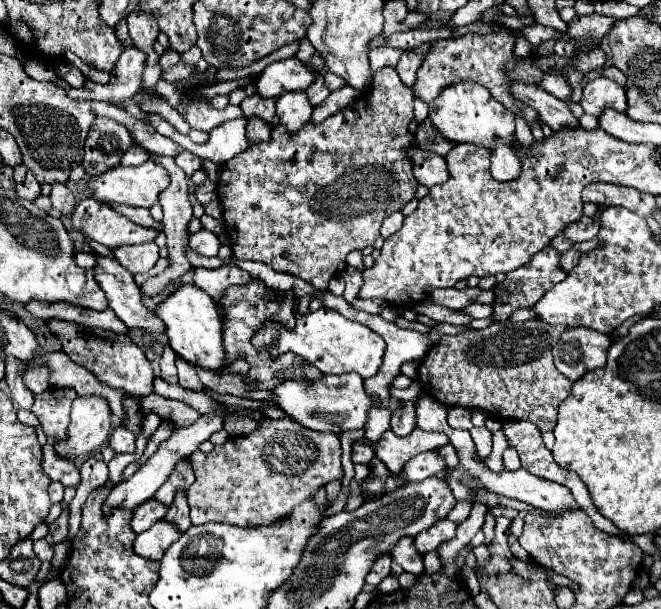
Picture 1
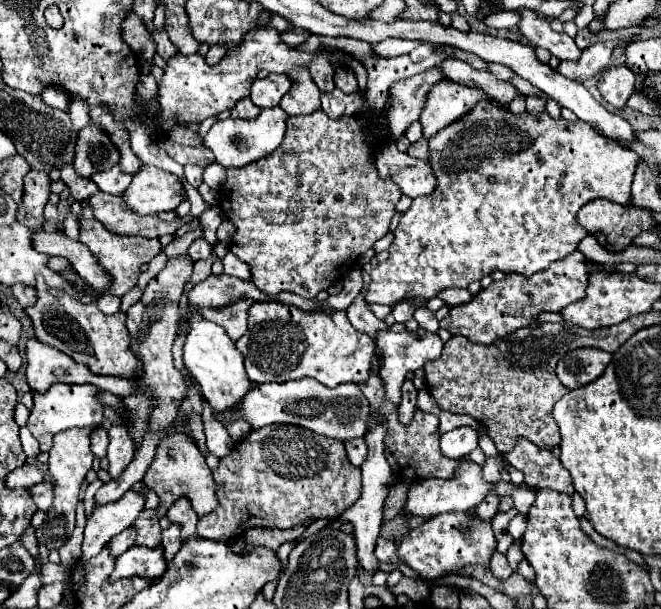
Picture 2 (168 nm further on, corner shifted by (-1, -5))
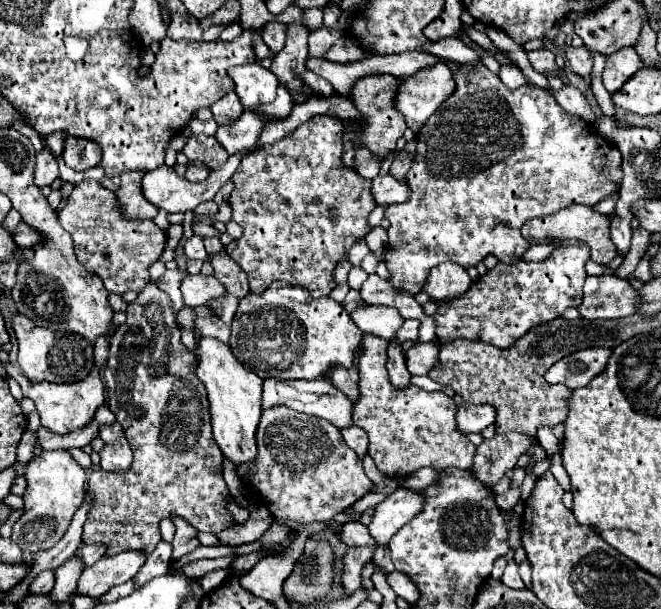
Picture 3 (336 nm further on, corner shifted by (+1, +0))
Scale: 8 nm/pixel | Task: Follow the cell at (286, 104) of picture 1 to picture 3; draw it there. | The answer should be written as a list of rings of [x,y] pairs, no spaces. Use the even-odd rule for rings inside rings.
[[[288,23],[286,25],[286,45],[276,57],[272,59],[270,71],[278,77],[280,83],[290,85],[290,91],[294,93],[294,103],[304,103],[310,95],[302,95],[302,81],[296,77],[300,71],[306,71],[304,61],[308,57],[308,33],[310,29],[300,23]]]

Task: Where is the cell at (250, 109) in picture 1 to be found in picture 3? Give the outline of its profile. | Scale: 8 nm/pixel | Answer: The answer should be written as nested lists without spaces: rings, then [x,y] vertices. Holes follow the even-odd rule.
[[[228,91],[222,99],[218,99],[212,107],[210,107],[214,121],[218,125],[230,125],[238,119],[238,115],[242,115],[242,103],[238,101],[238,95],[234,91]]]

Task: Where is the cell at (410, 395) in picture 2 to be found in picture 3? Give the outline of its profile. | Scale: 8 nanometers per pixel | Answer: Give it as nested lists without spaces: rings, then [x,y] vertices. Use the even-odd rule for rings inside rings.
[[[390,341],[388,345],[388,361],[386,361],[386,369],[390,375],[390,383],[394,387],[406,387],[410,385],[410,373],[406,369],[406,361],[404,361],[404,353],[402,353],[402,345],[398,341]]]

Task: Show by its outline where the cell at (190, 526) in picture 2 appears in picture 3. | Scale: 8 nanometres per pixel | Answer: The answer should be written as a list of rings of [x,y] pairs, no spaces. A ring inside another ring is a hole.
[[[172,517],[172,521],[176,525],[176,537],[172,541],[174,551],[172,551],[172,561],[170,563],[174,563],[176,559],[188,555],[190,551],[194,551],[200,545],[200,541],[196,539],[198,531],[192,525],[186,525],[186,521],[182,521],[180,517]]]

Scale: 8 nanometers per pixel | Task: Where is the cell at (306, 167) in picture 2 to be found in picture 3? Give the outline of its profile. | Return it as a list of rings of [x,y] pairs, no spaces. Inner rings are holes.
[[[316,115],[284,139],[246,155],[232,175],[232,221],[236,221],[244,233],[226,247],[226,253],[246,273],[252,293],[262,293],[272,281],[286,281],[306,287],[314,299],[330,295],[336,287],[334,269],[338,259],[370,231],[366,223],[366,217],[374,209],[374,201],[370,201],[370,181],[342,167],[342,131],[340,119]]]

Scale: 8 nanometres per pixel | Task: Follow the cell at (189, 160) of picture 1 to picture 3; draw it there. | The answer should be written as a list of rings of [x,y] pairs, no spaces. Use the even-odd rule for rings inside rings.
[[[188,165],[186,167],[186,179],[188,181],[204,181],[208,177],[210,169],[206,169],[204,165]]]

